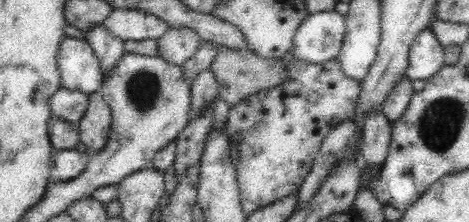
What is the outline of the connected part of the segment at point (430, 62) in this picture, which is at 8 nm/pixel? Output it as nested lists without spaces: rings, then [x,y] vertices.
[[[430,28],[422,29],[409,49],[405,74],[412,80],[429,79],[444,67],[444,48]]]

